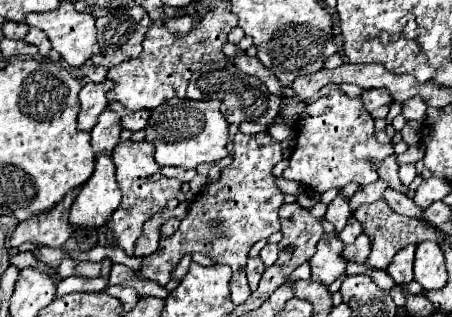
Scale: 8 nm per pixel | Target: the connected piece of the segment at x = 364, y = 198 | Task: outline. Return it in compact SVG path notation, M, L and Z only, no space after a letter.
M376 180L376 182L372 182L372 184L360 188L360 190L350 198L350 210L356 212L356 208L358 208L360 204L372 204L372 202L380 200L380 198L382 198L382 192L384 192L386 186L388 186L386 182Z

